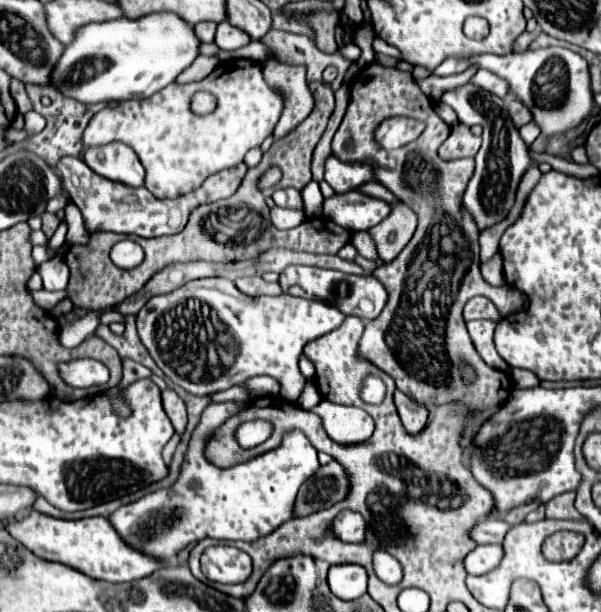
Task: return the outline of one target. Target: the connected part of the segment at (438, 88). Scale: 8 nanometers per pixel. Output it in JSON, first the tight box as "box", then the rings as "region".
{"box":[415,65,478,102],"region":[[[474,65],[460,74],[439,77],[432,73],[424,80],[415,80],[415,82],[425,95],[431,97],[433,102],[438,102],[445,91],[468,83],[478,70],[478,66]]]}

